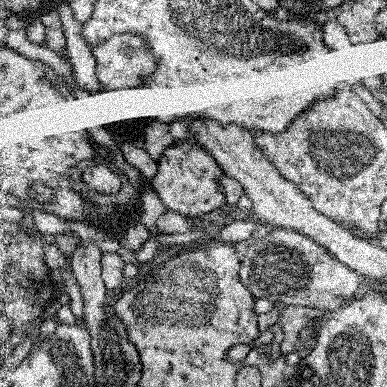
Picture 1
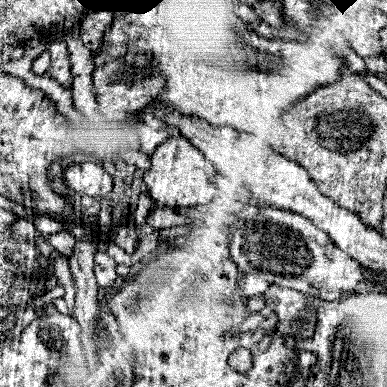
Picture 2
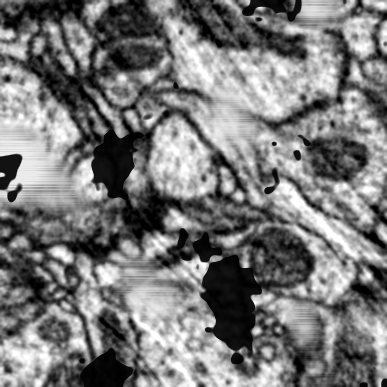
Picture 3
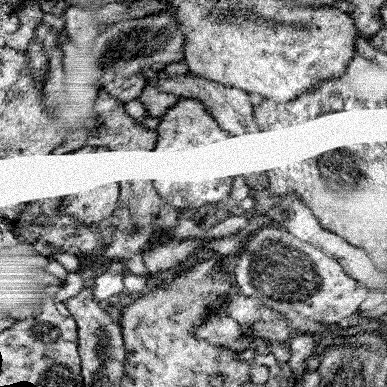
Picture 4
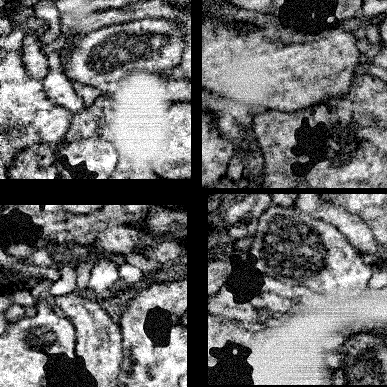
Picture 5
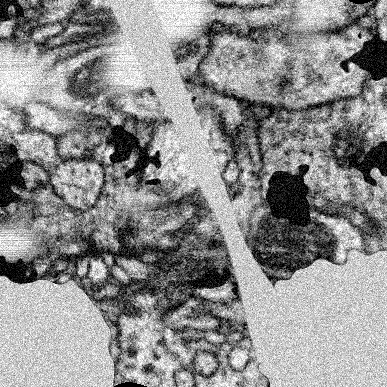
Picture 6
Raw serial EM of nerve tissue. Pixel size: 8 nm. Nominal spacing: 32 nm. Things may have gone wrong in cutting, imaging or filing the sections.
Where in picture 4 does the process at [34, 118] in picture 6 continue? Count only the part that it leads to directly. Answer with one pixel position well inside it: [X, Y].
[54, 89]

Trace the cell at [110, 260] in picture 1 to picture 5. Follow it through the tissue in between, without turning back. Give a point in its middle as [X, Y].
[104, 275]

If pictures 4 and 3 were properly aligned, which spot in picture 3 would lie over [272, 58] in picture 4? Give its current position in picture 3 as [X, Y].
[262, 76]

